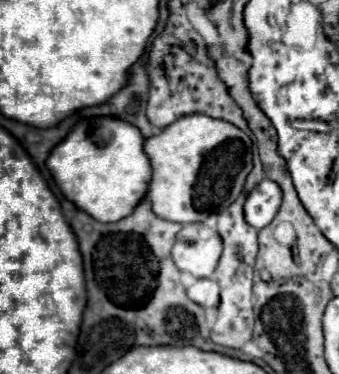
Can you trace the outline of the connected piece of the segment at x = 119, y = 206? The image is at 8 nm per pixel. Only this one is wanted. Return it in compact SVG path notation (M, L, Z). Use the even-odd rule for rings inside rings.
M116 117L82 119L46 159L56 185L68 201L92 215L96 221L120 221L128 217L146 195L152 167L142 149L144 137L126 121Z

